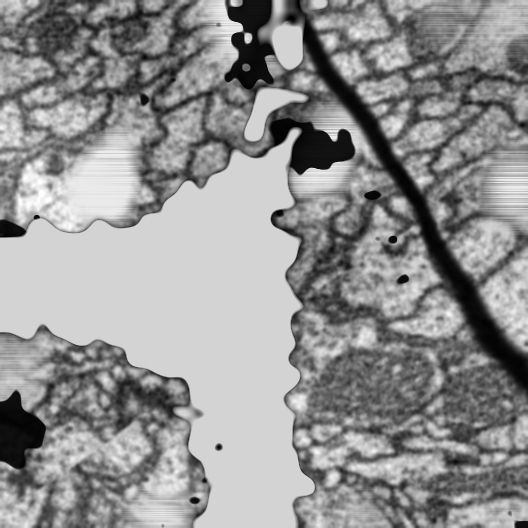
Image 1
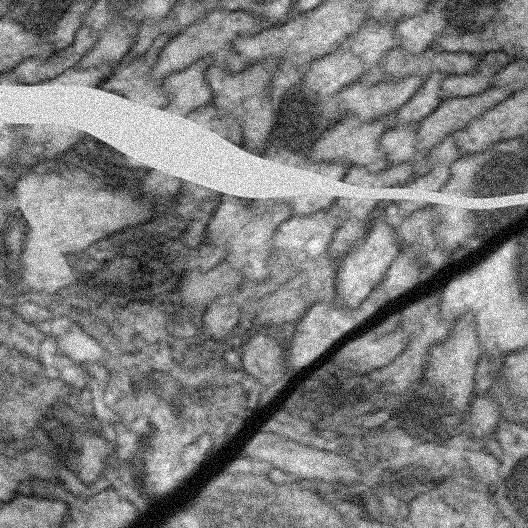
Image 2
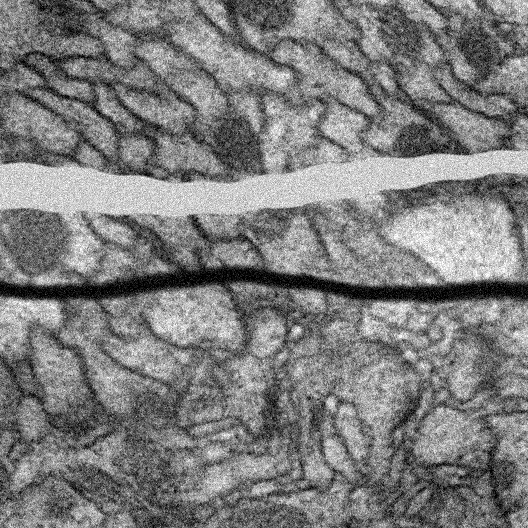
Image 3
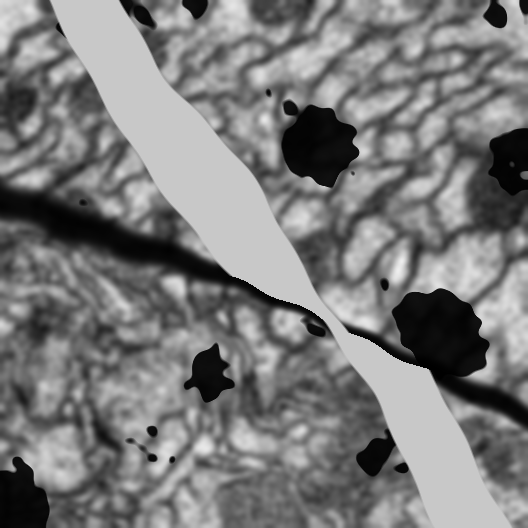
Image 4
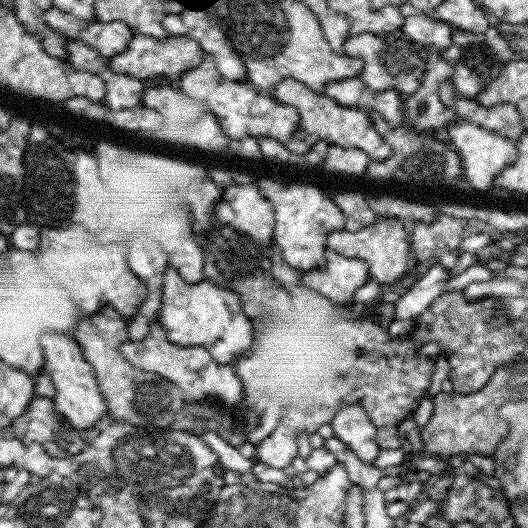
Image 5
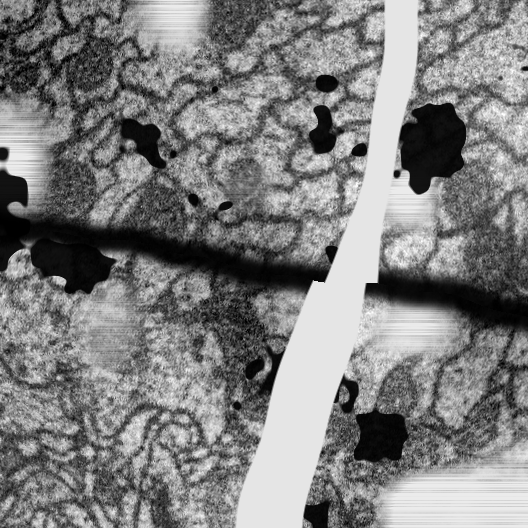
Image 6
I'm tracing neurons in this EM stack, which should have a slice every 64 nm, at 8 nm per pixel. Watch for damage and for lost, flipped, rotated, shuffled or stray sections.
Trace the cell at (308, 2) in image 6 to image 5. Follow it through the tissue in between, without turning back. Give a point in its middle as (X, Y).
(147, 16)

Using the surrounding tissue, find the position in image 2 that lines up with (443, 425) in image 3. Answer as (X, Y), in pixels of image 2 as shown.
(109, 512)

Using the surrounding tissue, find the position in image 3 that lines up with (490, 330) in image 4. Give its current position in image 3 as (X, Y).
(43, 327)

